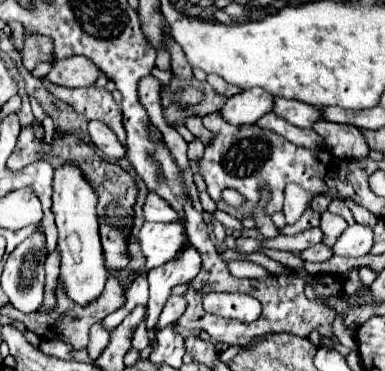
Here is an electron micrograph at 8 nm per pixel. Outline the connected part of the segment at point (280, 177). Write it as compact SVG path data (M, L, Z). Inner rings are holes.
M219 112L215 114L207 114L203 116L203 126L215 134L213 142L209 146L205 146L205 152L199 160L199 168L201 168L201 176L207 182L207 194L215 200L217 208L227 212L241 221L243 218L251 218L253 210L259 202L257 190L267 184L271 188L271 200L265 206L265 214L273 216L275 212L283 210L283 190L287 182L297 182L299 186L307 188L307 190L315 190L319 194L327 194L331 180L323 180L327 176L327 168L321 170L319 162L323 160L325 152L321 150L307 150L307 148L297 148L295 144L287 142L285 138L281 138L279 134L273 134L269 130L261 130L255 124L247 124L247 126L231 126L227 124ZM313 162L315 162L315 170L313 170ZM223 188L235 188L239 190L245 198L247 198L247 206L241 210L229 208L223 200L221 200L221 190Z

